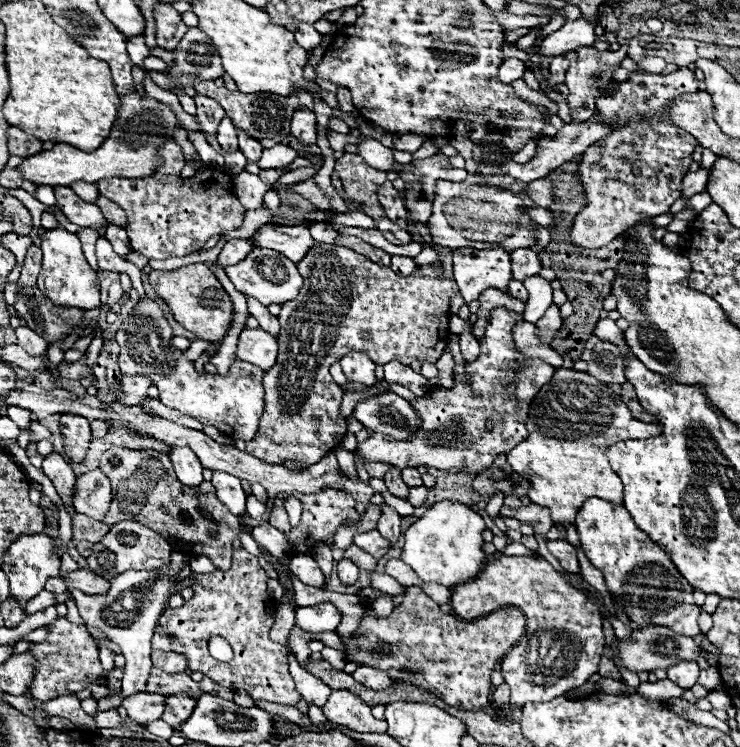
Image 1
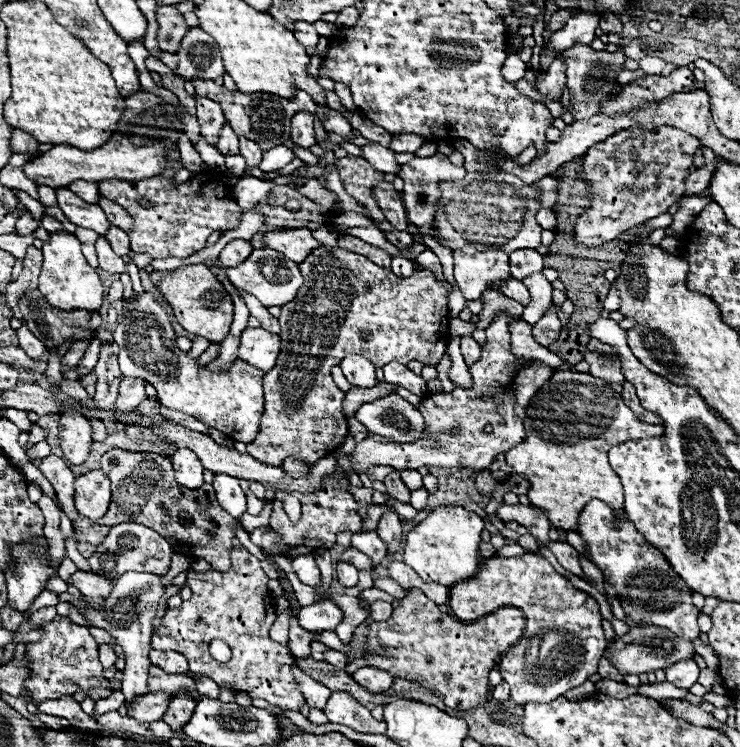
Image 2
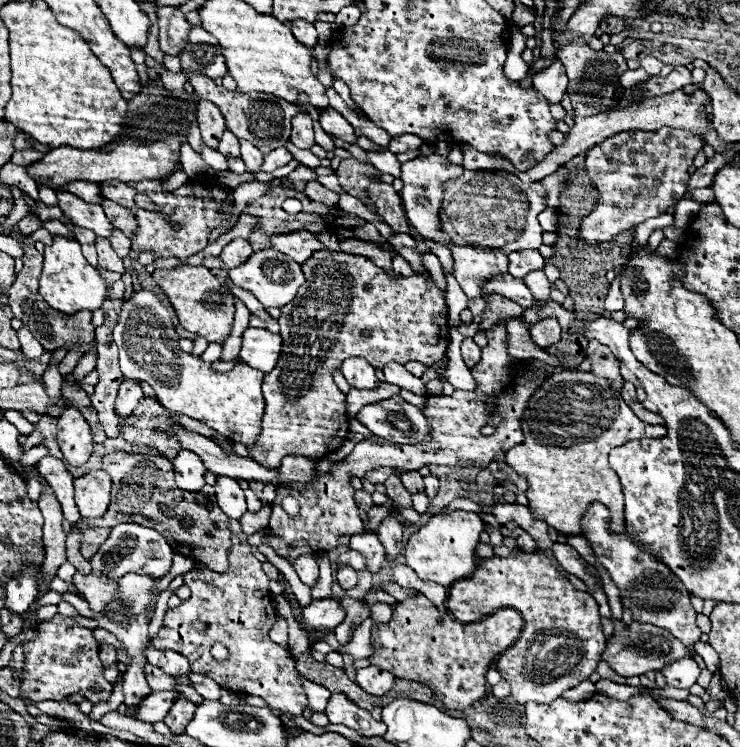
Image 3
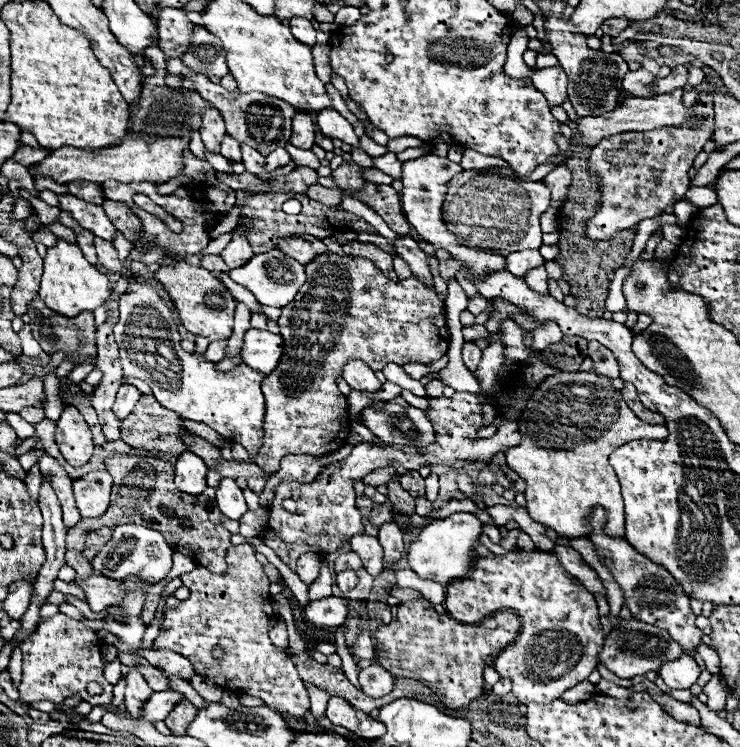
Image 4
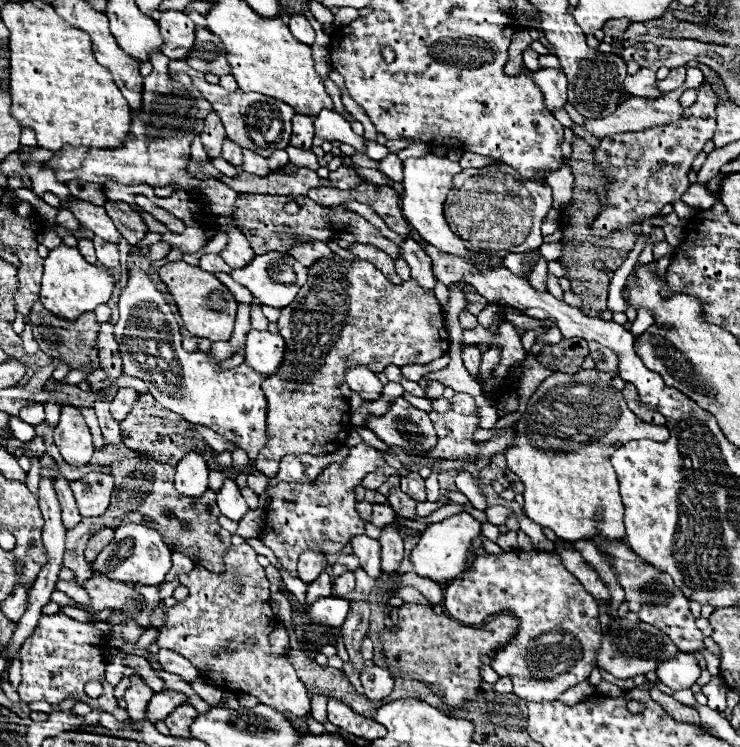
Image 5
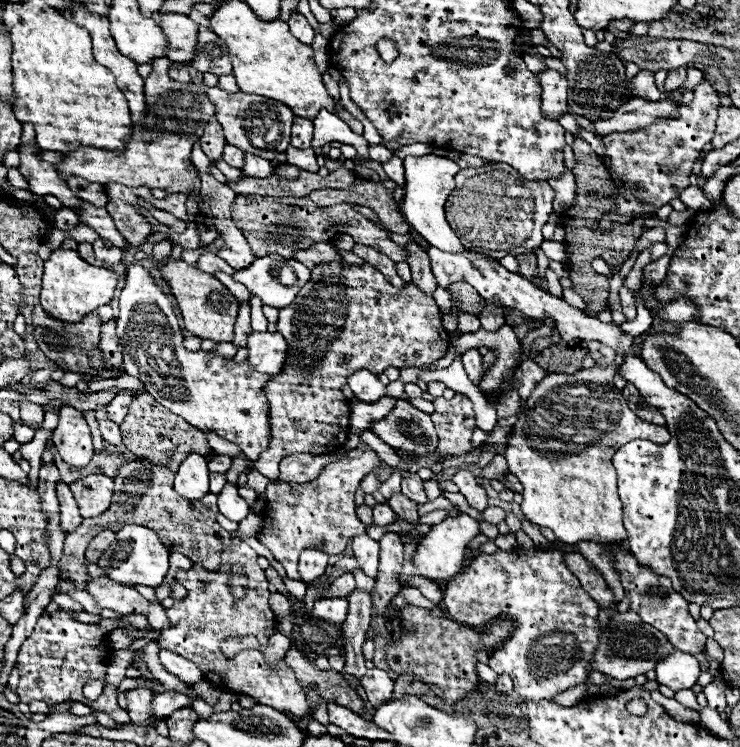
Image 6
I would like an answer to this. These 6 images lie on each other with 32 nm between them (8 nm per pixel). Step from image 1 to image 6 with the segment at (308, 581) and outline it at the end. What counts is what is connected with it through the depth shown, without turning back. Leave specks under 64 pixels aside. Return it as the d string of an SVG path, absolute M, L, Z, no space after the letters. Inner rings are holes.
M306 548L300 554L300 562L298 562L298 570L304 582L310 582L314 578L320 578L324 574L328 566L328 554L324 554L322 550L316 548Z

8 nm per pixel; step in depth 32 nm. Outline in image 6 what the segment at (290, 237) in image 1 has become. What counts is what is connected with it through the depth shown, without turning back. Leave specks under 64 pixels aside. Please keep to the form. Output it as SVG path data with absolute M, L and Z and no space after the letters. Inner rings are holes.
M314 244L310 250L296 250L294 258L302 262L308 268L314 268L318 264L330 264L330 262L342 262L342 256L332 244Z

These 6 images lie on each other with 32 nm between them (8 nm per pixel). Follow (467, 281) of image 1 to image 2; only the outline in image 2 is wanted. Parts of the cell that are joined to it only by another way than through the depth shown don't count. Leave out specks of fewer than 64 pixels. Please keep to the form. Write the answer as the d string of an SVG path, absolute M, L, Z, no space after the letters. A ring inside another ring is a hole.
M472 246L454 250L454 278L468 300L478 300L492 282L504 282L510 276L508 254L494 248L478 252Z

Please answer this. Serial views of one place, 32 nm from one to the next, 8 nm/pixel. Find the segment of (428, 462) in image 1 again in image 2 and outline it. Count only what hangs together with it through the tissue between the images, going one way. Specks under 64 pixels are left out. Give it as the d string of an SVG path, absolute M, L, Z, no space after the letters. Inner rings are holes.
M500 314L496 316L496 320L486 328L486 344L482 346L482 356L476 364L470 366L470 374L474 378L474 388L470 390L464 390L464 388L454 388L454 392L450 394L444 394L444 392L438 392L438 394L432 394L432 396L426 396L418 408L422 412L422 416L426 418L426 432L424 432L424 438L420 438L416 444L398 444L398 442L388 442L384 440L382 436L368 436L366 440L358 442L354 452L350 454L350 464L352 464L352 470L356 474L360 472L366 472L366 468L370 466L392 466L396 470L418 470L420 466L440 466L440 468L474 468L474 470L484 470L488 468L492 462L494 462L494 456L500 454L500 452L508 452L508 448L514 448L516 444L520 444L520 440L524 440L526 432L524 432L524 412L526 412L526 406L530 402L530 398L538 392L538 388L550 380L552 376L552 370L534 360L524 360L524 358L516 358L510 354L510 332L508 332L508 324L512 322L514 318L508 316L508 314ZM486 424L492 424L494 426L494 432L492 434L484 434L482 428Z

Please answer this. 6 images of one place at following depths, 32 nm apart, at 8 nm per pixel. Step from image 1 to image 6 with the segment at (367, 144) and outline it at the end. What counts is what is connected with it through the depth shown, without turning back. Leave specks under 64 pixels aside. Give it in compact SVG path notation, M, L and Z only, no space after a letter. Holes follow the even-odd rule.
M394 156L392 160L388 160L384 164L384 172L390 176L390 180L394 180L400 188L404 188L404 166L402 166L402 160L398 156Z

